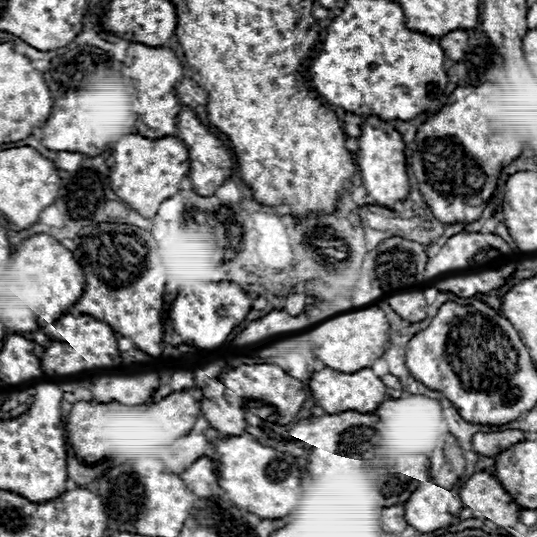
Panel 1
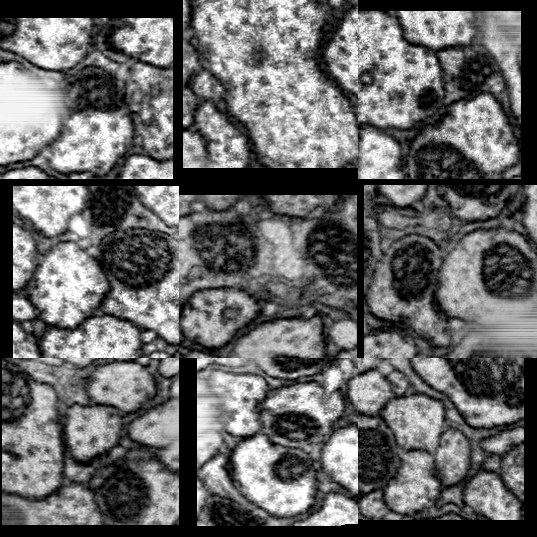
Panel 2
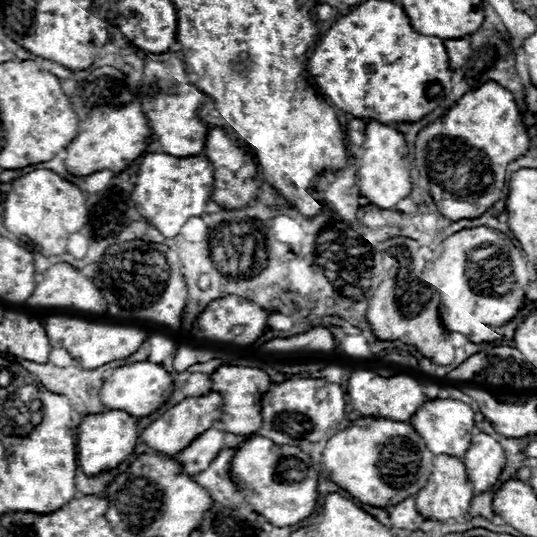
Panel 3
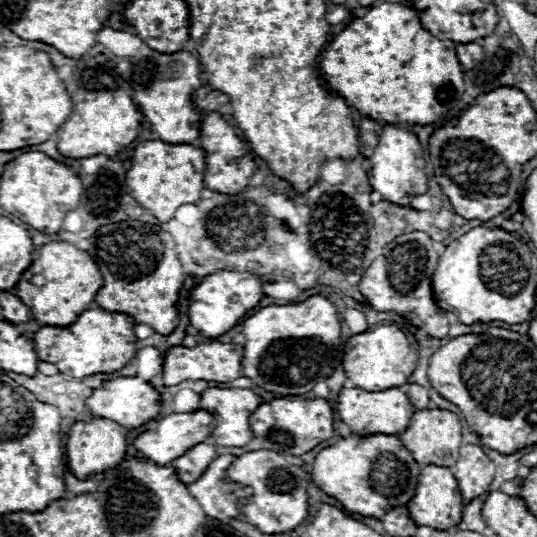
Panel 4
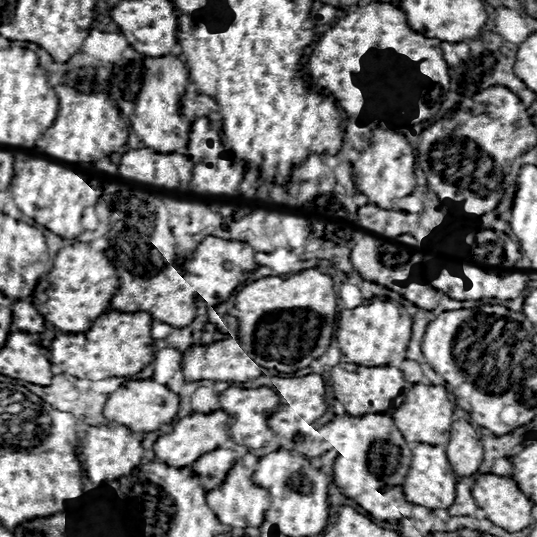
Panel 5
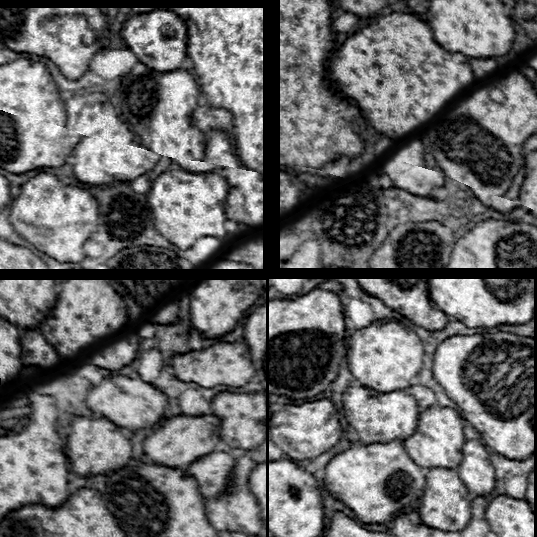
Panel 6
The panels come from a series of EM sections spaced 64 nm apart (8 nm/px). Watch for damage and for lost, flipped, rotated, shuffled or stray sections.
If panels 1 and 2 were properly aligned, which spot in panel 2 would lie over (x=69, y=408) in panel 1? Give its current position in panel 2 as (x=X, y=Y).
(x=63, y=407)

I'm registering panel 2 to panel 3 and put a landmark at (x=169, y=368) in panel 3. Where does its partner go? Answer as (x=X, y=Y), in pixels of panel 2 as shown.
(x=156, y=372)

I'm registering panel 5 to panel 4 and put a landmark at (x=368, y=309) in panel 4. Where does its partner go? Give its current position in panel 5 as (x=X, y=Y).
(x=359, y=284)

